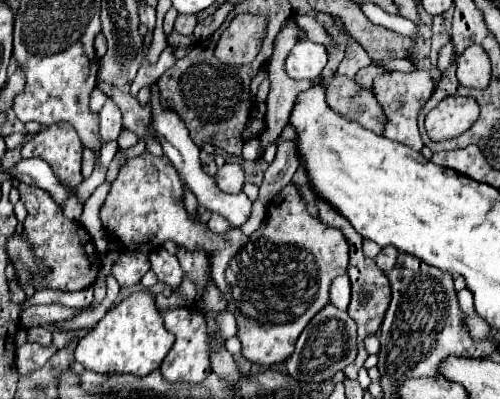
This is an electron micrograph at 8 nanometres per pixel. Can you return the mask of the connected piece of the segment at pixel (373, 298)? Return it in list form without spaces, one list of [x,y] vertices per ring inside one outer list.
[[[315,199],[315,201],[317,201],[317,205],[319,205],[321,221],[323,221],[325,225],[333,225],[333,227],[337,227],[339,231],[343,231],[345,237],[347,237],[347,241],[349,241],[349,245],[351,245],[351,261],[349,261],[349,269],[347,269],[347,275],[349,275],[349,279],[351,279],[351,303],[349,303],[347,313],[349,313],[349,317],[357,323],[357,347],[359,347],[359,353],[357,353],[357,359],[355,359],[349,367],[343,369],[343,375],[345,375],[347,379],[357,379],[357,371],[363,367],[365,359],[369,357],[367,351],[365,351],[365,347],[363,347],[363,339],[365,339],[367,335],[375,335],[375,333],[379,331],[381,321],[383,321],[385,311],[387,311],[389,301],[391,301],[391,287],[389,287],[389,279],[385,277],[385,273],[383,273],[381,269],[377,269],[377,265],[373,263],[373,259],[367,259],[367,257],[363,255],[363,251],[361,251],[361,241],[363,241],[363,237],[349,225],[349,221],[345,221],[345,217],[341,217],[341,215],[339,215],[333,207],[329,207],[325,201],[321,201],[321,199]]]

